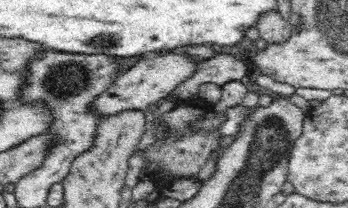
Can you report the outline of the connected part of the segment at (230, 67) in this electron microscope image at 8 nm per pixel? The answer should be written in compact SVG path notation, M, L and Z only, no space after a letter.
M215 54L211 59L204 60L197 72L184 83L181 83L170 95L180 95L182 99L195 97L203 83L224 85L230 81L243 81L250 69L240 59L229 54Z

